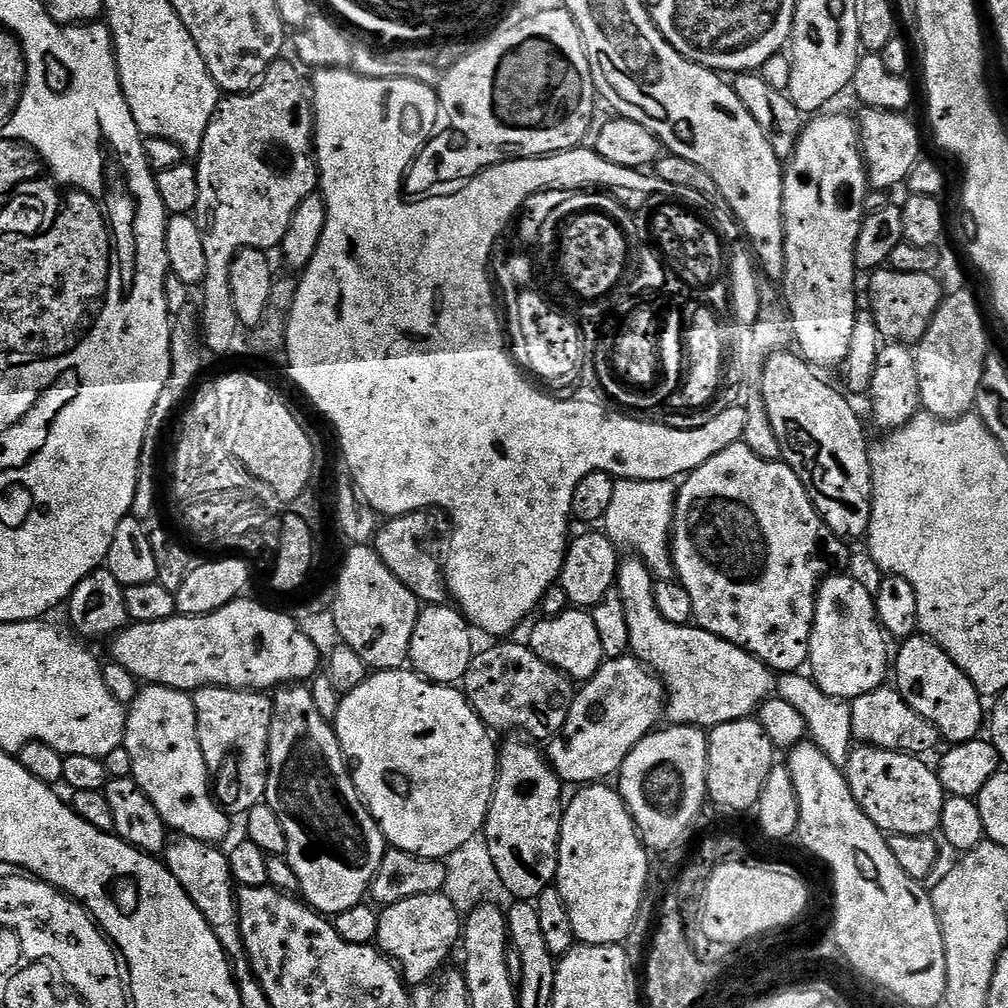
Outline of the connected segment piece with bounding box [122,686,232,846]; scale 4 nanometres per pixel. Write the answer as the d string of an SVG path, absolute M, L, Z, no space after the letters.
M159 686L141 687L132 708L127 709L128 721L124 731L122 747L130 754L133 762L131 777L138 782L138 786L154 802L154 810L162 818L162 822L173 833L190 838L198 838L207 844L223 845L232 824L229 813L225 812L216 803L216 797L210 787L208 767L202 754L202 746L198 742L198 722L191 695L187 692L179 692L176 688L162 688Z

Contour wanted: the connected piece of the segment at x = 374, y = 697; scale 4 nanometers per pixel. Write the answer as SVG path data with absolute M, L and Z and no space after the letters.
M397 670L394 672L373 671L358 690L342 697L338 706L338 714L334 721L336 737L344 751L344 758L352 774L352 781L356 783L358 794L368 807L368 813L380 825L380 833L391 847L402 850L406 854L414 854L431 860L444 860L458 846L466 846L470 838L481 835L484 823L488 821L488 808L492 805L492 795L496 789L496 773L498 771L498 744L495 744L493 733L488 725L480 720L480 715L468 704L468 697L459 687L447 684L434 684L423 676L416 675L412 670Z

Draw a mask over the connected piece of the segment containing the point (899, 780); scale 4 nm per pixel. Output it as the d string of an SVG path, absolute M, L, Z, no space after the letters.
M867 746L853 747L848 755L846 775L850 790L866 818L888 836L932 836L939 829L946 793L937 769L920 760L923 759L916 754Z

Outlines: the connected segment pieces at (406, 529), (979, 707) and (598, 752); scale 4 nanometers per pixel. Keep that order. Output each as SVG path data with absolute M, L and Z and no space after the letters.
M427 511L411 512L408 516L393 516L385 519L379 530L376 532L374 547L376 552L386 562L386 566L414 594L414 598L420 601L421 605L448 604L450 593L446 579L446 568L440 564L424 549L424 535L428 532L429 513Z
M923 634L909 636L899 645L900 653L894 656L894 687L906 702L926 722L940 731L949 745L965 744L981 735L980 727L986 724L986 704L980 691L962 674L950 654Z
M632 654L605 659L594 678L583 681L581 688L575 693L566 726L546 748L553 770L565 785L587 786L615 777L630 750L661 723L666 712L663 680Z

